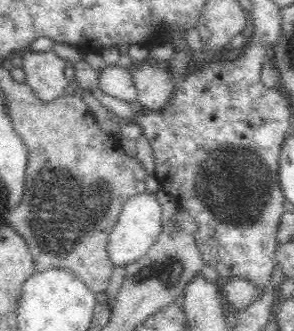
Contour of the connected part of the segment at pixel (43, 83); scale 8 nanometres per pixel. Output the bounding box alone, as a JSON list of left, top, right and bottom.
[23,50,70,102]

